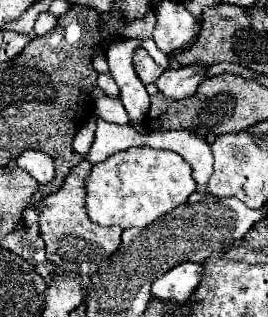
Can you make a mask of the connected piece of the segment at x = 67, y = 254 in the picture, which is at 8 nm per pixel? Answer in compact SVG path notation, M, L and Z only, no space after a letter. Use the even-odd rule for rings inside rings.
M83 159L77 167L73 167L63 181L63 187L57 193L47 195L39 207L39 235L45 241L47 261L57 265L67 273L77 273L81 277L89 277L97 271L101 259L111 255L121 243L121 227L99 227L87 219L85 213L85 179L87 171L91 171L91 163ZM77 239L89 243L77 243Z

